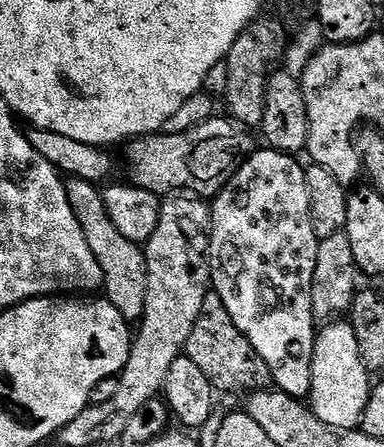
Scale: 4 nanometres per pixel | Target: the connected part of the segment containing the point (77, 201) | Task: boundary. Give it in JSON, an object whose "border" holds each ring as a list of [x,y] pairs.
{"border":[[[71,177],[66,182],[66,190],[71,206],[75,210],[76,218],[82,225],[84,237],[88,240],[88,247],[92,248],[93,255],[103,268],[101,289],[104,293],[106,292],[104,294],[105,301],[110,302],[112,308],[116,308],[116,312],[120,312],[120,316],[126,318],[127,323],[137,324],[141,322],[144,316],[144,296],[148,296],[148,264],[146,263],[145,249],[139,243],[129,242],[124,236],[120,236],[116,224],[112,224],[112,220],[108,216],[108,208],[102,199],[102,190],[95,183]]]}

